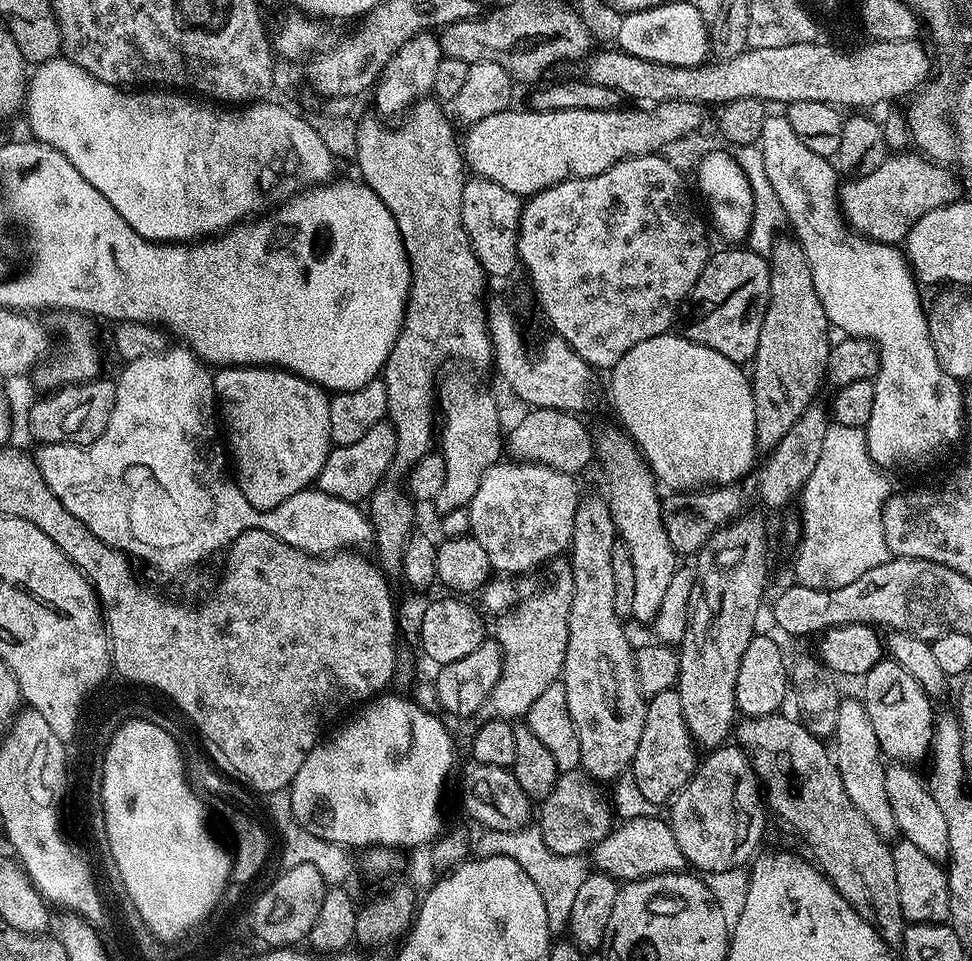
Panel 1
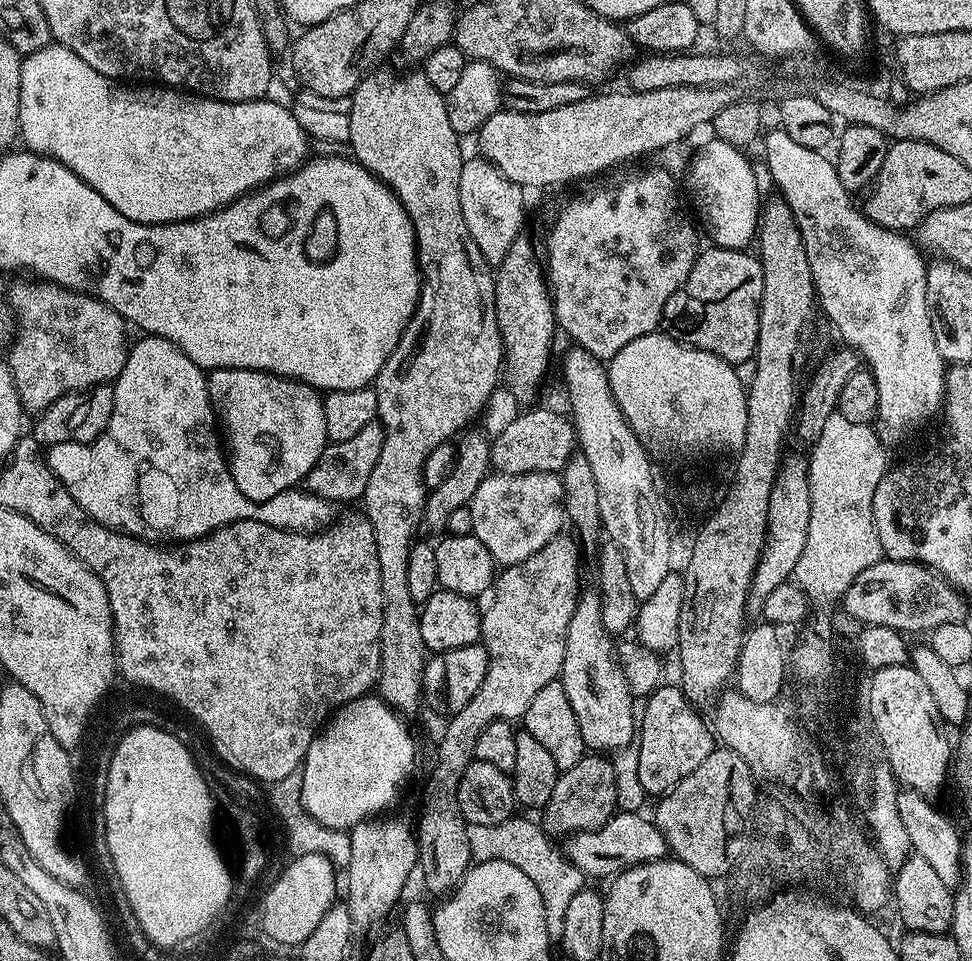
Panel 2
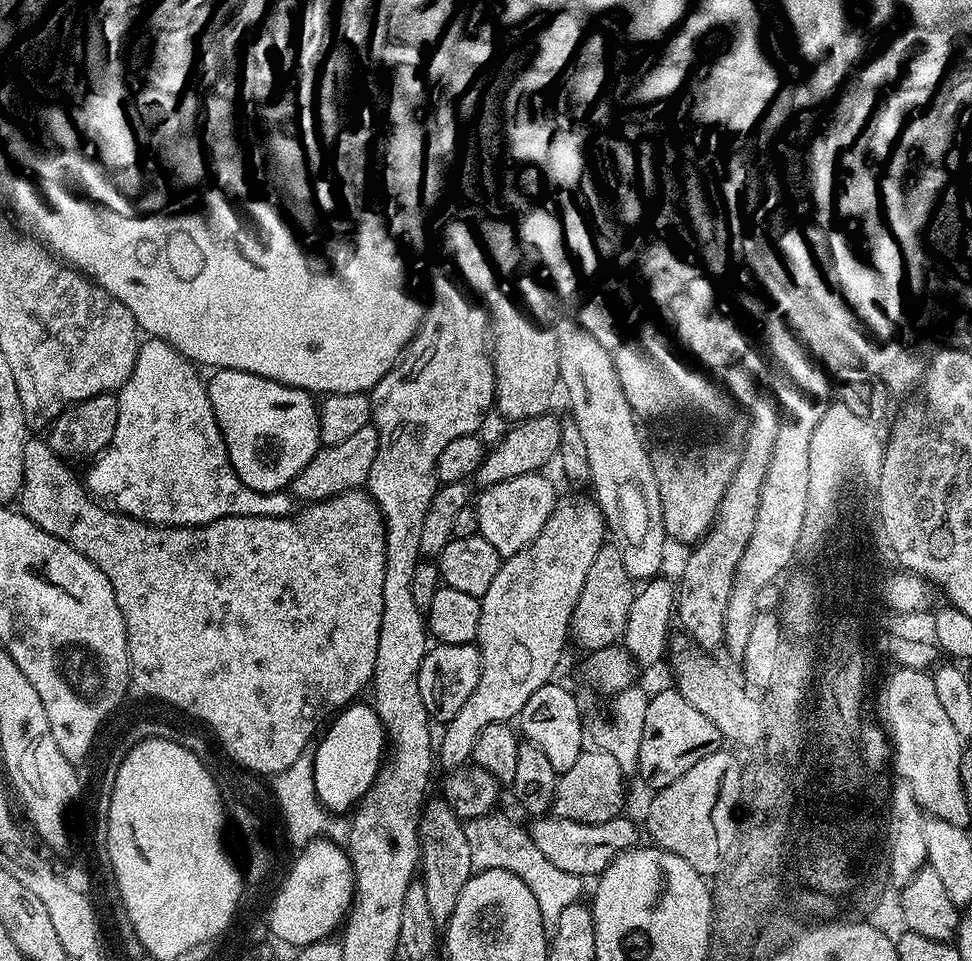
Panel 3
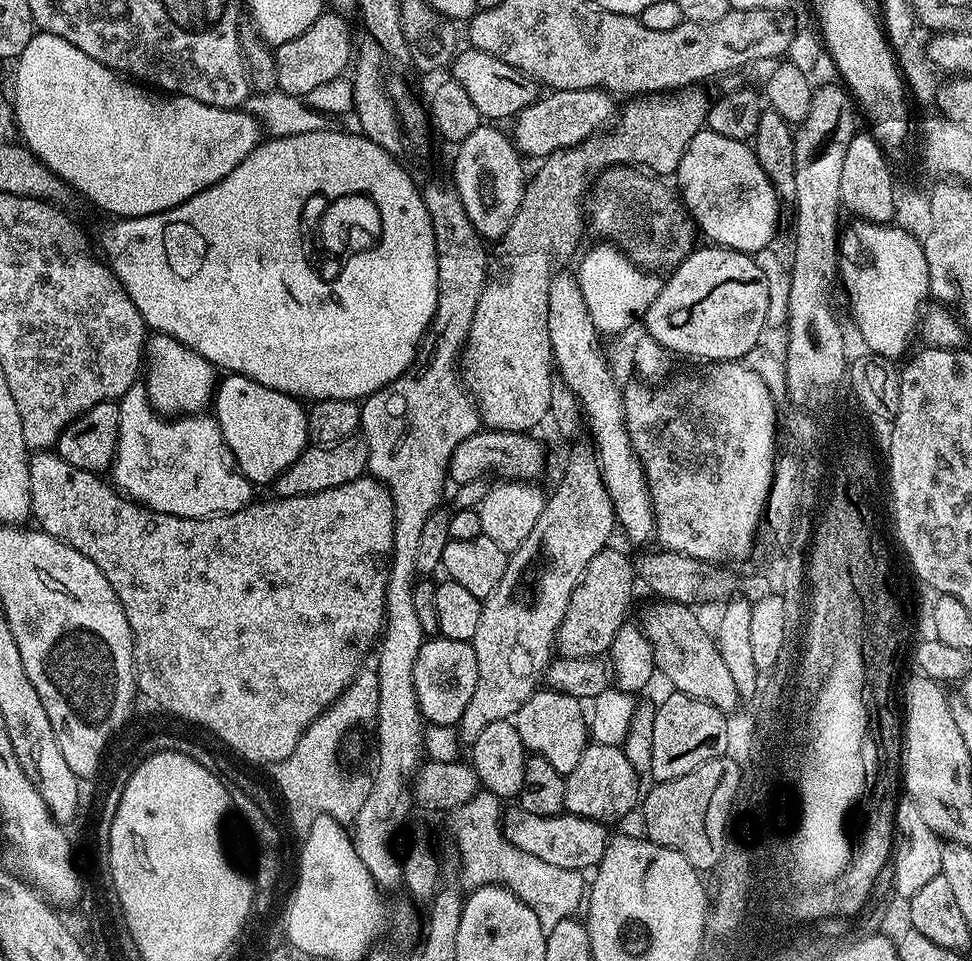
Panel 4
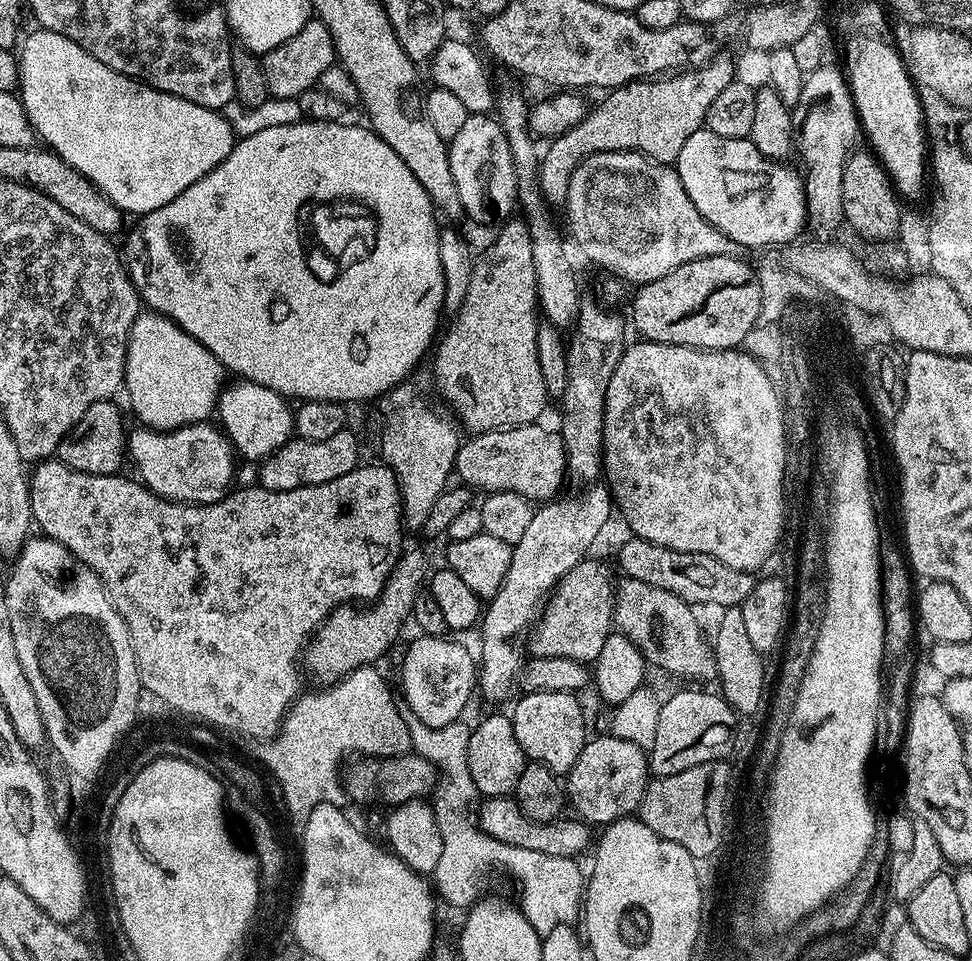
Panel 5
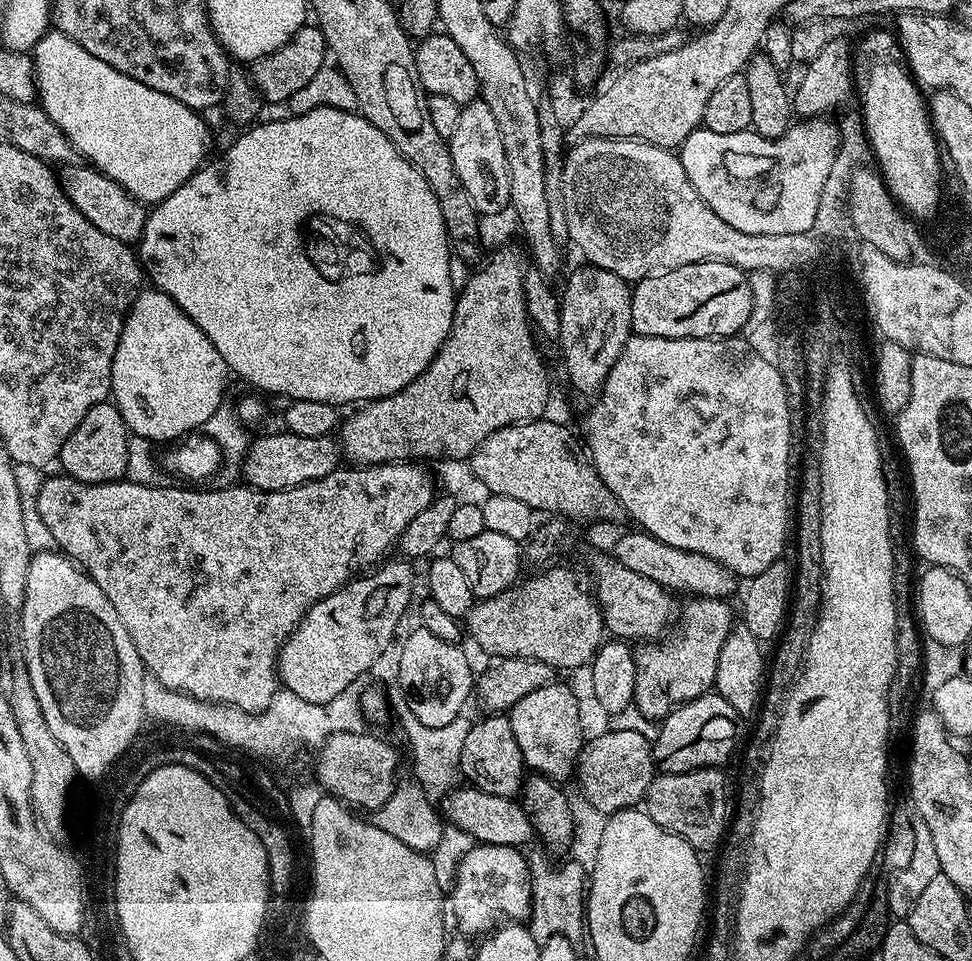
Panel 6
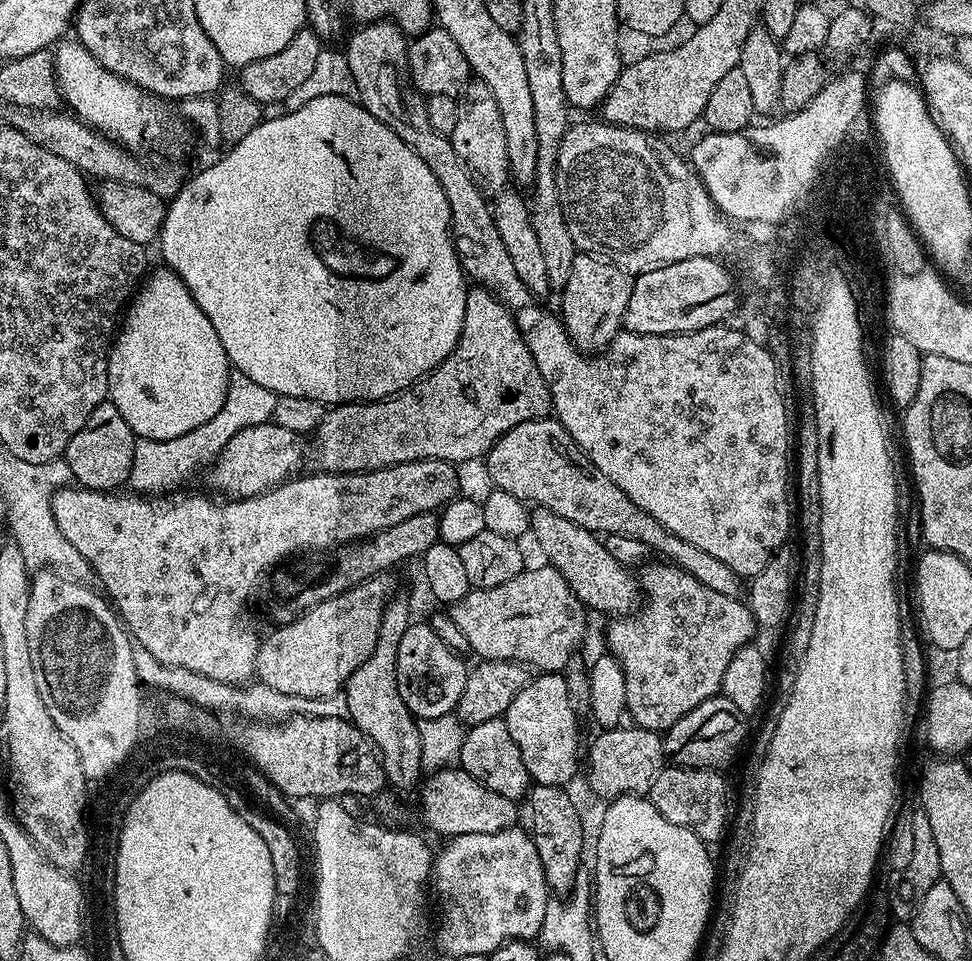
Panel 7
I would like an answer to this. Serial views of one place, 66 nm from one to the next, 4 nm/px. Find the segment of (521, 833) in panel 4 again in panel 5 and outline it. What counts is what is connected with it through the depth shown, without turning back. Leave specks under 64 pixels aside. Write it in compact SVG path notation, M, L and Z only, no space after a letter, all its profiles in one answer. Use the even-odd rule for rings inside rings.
M493 796L485 799L478 808L478 821L480 828L491 838L496 838L509 846L522 847L527 850L536 850L541 854L579 857L579 852L584 852L594 840L594 832L585 821L579 818L564 820L557 818L550 822L532 820L520 809L515 799L506 796ZM592 832L593 836L592 836ZM592 840L592 841L591 841Z

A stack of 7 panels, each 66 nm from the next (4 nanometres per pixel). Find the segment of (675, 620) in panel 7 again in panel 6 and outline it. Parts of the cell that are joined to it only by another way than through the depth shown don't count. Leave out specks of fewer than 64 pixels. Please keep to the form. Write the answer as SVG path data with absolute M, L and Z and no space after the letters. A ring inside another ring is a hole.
M702 596L688 601L689 604L681 612L679 609L676 633L674 628L665 638L641 643L634 652L634 705L645 718L653 722L663 720L680 704L713 691L718 654L722 654L722 646L734 627L731 603L727 599Z

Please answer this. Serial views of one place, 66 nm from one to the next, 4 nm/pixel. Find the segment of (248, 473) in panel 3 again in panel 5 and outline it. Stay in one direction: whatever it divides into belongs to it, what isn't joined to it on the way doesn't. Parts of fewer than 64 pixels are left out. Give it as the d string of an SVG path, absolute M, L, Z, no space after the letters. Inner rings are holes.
M236 378L233 381L233 384L225 383L220 393L218 401L219 427L239 455L241 452L248 460L262 462L293 439L293 405L274 390L261 384L255 384L253 380Z

